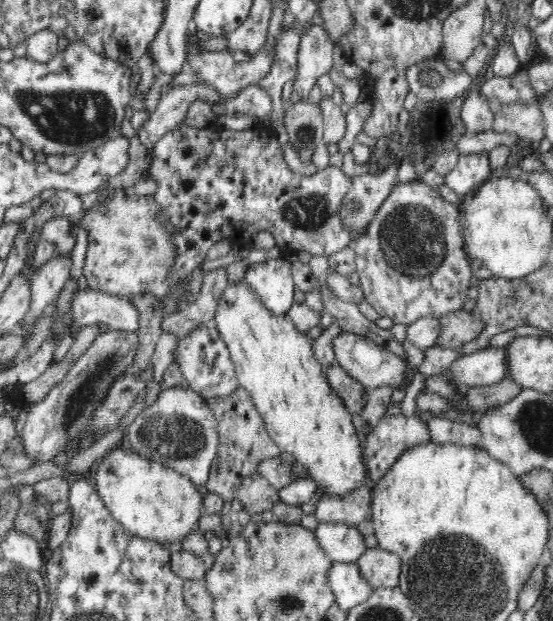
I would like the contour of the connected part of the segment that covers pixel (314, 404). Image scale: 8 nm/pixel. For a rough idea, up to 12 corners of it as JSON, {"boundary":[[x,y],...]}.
{"boundary":[[244,279],[217,302],[237,385],[324,496],[369,482],[312,339]]}

